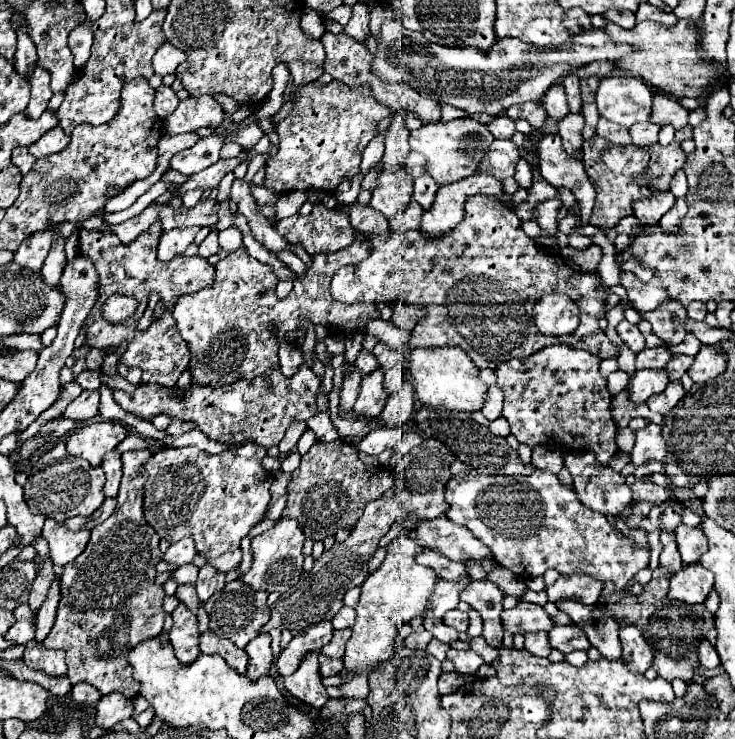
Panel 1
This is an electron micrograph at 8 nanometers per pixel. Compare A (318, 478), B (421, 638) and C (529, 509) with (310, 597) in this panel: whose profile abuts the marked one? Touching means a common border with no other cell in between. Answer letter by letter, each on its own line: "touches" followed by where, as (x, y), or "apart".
A: touches (365, 506)
B: apart
C: touches (444, 494)

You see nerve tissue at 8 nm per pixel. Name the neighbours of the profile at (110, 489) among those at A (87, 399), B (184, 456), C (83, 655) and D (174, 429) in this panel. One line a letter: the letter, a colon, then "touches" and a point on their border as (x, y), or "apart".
A: apart
B: apart
C: touches (122, 474)
D: apart

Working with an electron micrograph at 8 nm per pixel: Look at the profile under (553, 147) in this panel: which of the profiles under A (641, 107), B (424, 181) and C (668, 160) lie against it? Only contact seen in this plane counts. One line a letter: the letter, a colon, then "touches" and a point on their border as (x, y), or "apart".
A: apart
B: apart
C: touches (590, 182)

